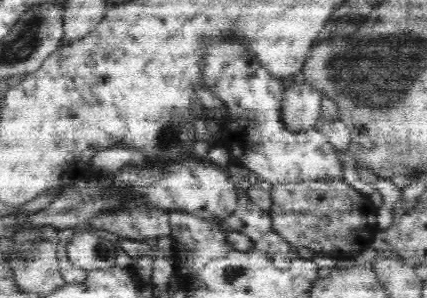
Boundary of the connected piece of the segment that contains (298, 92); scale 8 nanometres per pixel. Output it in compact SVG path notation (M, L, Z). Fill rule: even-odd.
M308 83L294 84L285 91L281 103L283 122L286 128L300 132L311 132L321 114L322 93Z

